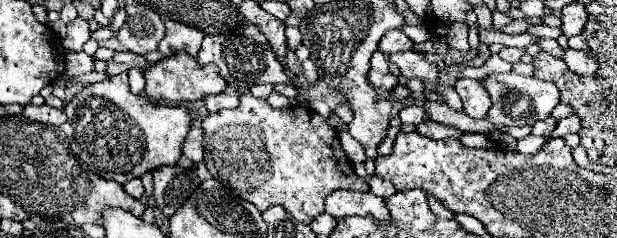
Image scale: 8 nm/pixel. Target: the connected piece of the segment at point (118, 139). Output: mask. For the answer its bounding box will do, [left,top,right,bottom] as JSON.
[60,73,190,185]

